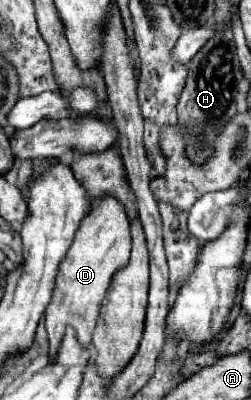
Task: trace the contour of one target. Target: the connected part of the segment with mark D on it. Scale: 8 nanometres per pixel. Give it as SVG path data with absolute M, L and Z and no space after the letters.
M103 196L93 202L89 214L83 218L79 230L75 232L75 240L67 250L65 258L59 264L59 272L55 278L55 290L45 310L45 326L49 334L49 358L55 358L55 350L63 340L63 332L67 326L77 330L81 344L91 344L91 334L95 330L97 314L105 292L111 284L115 272L127 266L131 254L131 220L125 212L125 206L115 196Z

